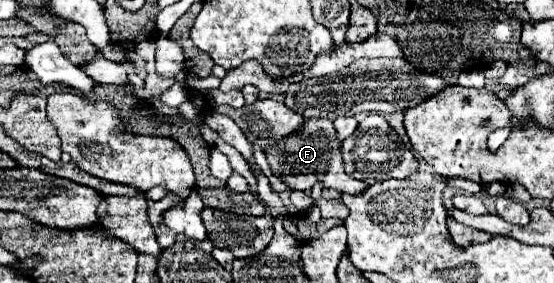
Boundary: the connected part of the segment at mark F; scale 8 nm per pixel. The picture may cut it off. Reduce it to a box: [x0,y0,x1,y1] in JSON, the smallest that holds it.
[265,118,367,194]

